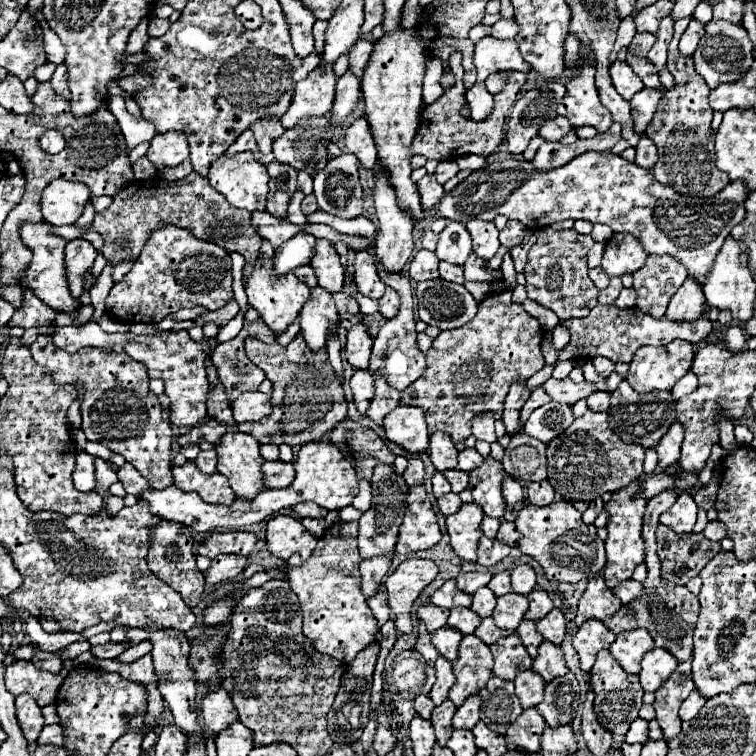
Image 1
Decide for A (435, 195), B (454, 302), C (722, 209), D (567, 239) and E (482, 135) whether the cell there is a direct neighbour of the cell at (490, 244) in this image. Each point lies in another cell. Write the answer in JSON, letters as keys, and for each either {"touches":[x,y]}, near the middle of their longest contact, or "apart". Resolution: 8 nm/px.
{"A":"apart","B":"apart","C":{"touches":[479,219]},"D":"apart","E":"apart"}

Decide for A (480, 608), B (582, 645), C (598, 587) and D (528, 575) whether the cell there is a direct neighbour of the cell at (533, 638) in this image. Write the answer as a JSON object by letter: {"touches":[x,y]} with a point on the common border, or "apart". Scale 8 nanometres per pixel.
{"A":"apart","B":"apart","C":"apart","D":"apart"}

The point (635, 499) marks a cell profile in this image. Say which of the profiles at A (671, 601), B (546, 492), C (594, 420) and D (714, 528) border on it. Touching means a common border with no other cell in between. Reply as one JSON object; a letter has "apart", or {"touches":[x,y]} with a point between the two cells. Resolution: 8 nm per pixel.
{"A":{"touches":[642,531]},"B":"apart","C":{"touches":[626,485]},"D":"apart"}

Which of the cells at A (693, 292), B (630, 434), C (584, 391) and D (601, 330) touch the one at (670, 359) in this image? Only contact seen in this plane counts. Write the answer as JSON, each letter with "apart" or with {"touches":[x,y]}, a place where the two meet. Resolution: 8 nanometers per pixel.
{"A":"apart","B":{"touches":[644,391]},"C":"apart","D":{"touches":[660,345]}}

